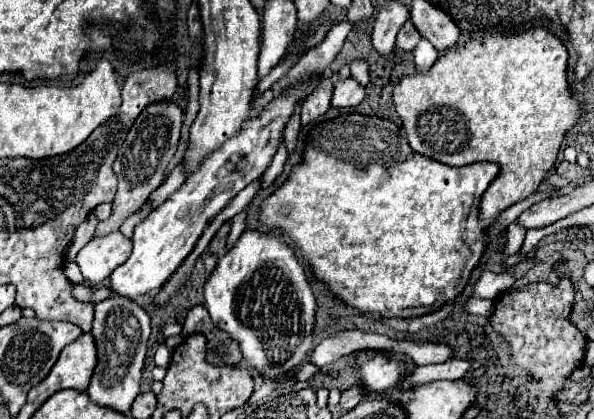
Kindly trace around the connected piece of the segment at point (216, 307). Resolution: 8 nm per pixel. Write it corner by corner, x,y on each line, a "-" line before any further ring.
245,229
209,275
205,307
213,323
239,343
247,365
267,379
285,377
311,351
317,303
303,265
279,237

